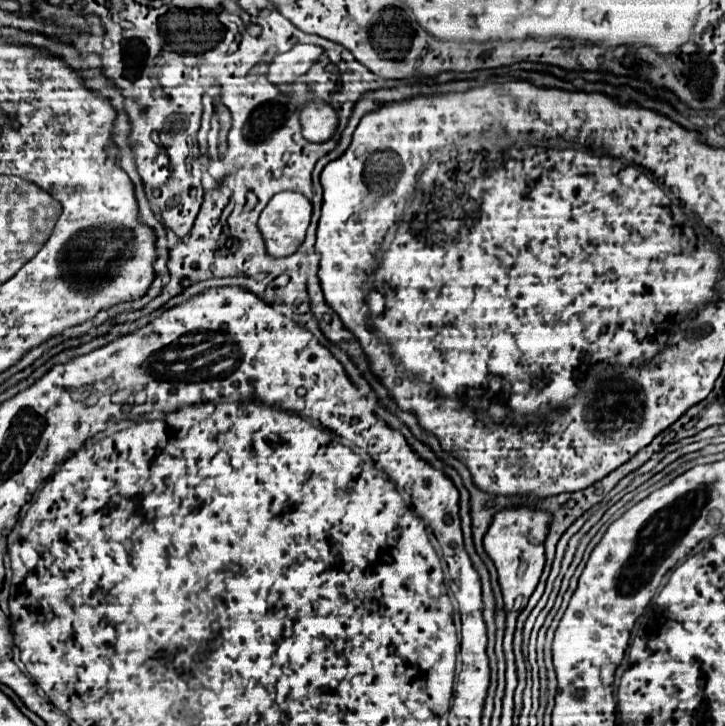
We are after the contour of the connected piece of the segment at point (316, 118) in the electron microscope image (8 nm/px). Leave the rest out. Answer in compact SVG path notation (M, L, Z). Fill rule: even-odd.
M320 99L306 103L300 119L302 119L302 133L306 135L308 141L314 141L314 143L322 143L330 139L338 123L334 109Z

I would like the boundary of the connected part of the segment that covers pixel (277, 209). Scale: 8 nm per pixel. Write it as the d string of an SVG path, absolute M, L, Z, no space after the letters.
M296 191L276 193L268 201L268 205L264 207L264 211L260 213L260 219L258 219L258 229L264 237L266 253L272 259L282 259L286 255L292 255L302 245L302 239L304 239L306 229L310 225L310 215L312 215L312 205L302 193L296 193Z

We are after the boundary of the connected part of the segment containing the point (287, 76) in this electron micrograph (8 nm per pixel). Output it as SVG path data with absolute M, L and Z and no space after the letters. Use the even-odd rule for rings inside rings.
M294 45L290 51L280 53L272 59L268 69L268 79L280 85L280 91L288 95L292 92L289 84L295 83L320 59L323 49L318 45Z

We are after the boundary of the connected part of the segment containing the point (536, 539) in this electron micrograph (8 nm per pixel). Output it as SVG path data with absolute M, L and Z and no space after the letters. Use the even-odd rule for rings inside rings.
M504 509L494 515L492 525L484 535L484 551L492 559L498 571L498 583L504 597L506 611L506 633L504 643L512 643L514 625L518 613L526 607L532 591L538 585L538 579L544 569L544 539L546 527L550 525L550 515L534 509Z

